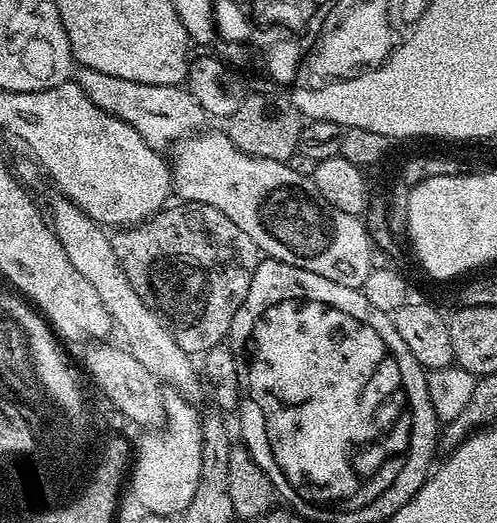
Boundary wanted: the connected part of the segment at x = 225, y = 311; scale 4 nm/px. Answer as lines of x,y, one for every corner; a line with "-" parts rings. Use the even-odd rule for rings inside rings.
199,202
177,205
159,210
145,222
119,229
110,243
140,300
144,300
144,304
169,325
170,334
184,352
202,356
216,348
216,344
229,339
230,325
240,304
244,304
248,296
252,276
260,261
260,251
252,236
248,236
244,228
236,228
220,208

